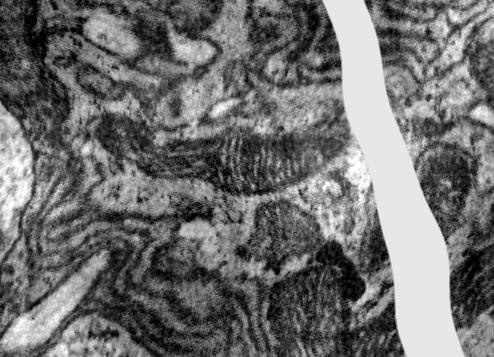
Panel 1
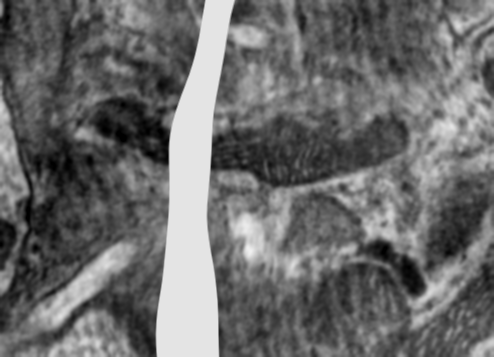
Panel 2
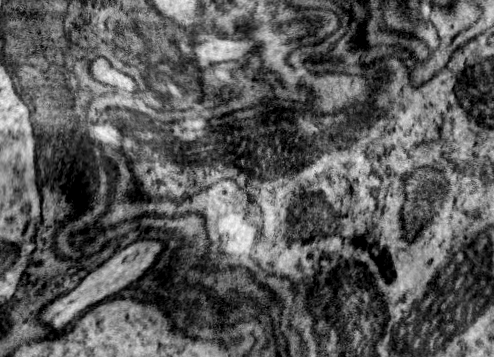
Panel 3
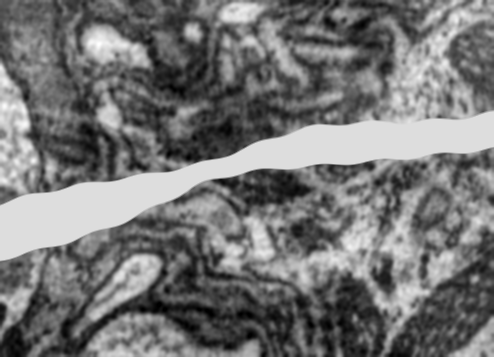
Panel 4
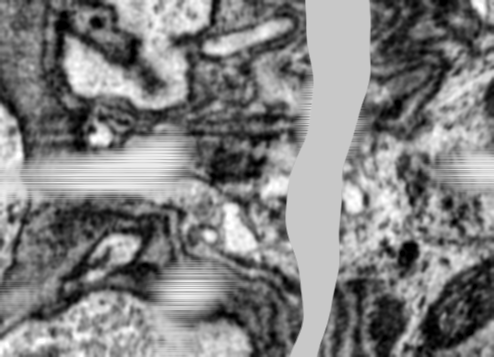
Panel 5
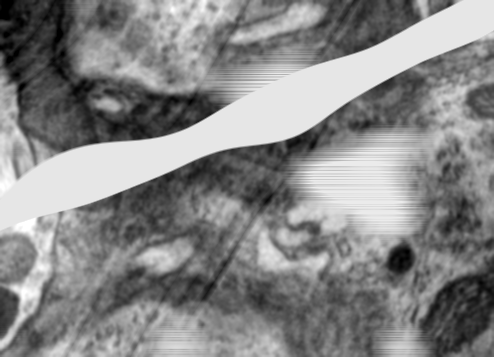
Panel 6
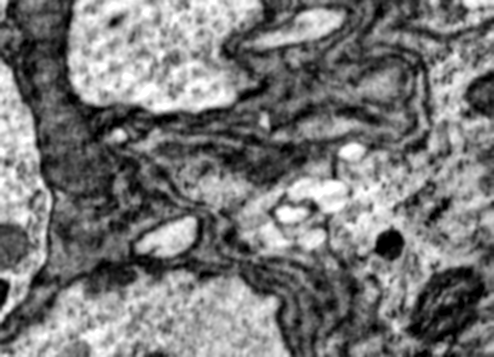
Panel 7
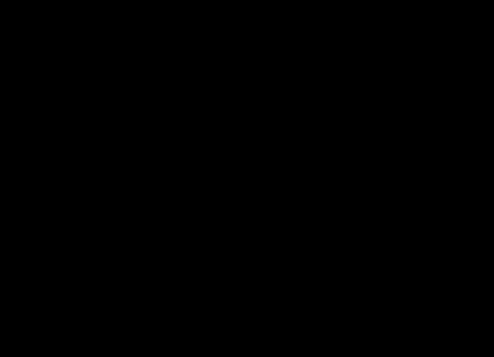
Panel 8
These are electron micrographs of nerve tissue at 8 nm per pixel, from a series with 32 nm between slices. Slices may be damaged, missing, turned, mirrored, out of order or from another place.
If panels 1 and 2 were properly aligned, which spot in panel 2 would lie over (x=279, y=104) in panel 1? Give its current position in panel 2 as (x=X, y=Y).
(x=333, y=98)

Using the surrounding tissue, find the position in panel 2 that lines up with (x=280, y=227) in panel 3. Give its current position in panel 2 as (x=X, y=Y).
(x=291, y=225)

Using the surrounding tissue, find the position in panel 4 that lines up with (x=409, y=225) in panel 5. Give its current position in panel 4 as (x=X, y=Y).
(x=389, y=232)

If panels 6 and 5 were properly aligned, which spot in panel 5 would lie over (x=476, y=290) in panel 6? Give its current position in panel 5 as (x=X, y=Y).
(x=484, y=280)

